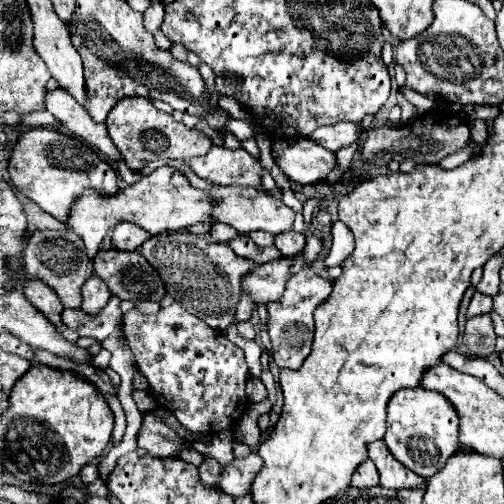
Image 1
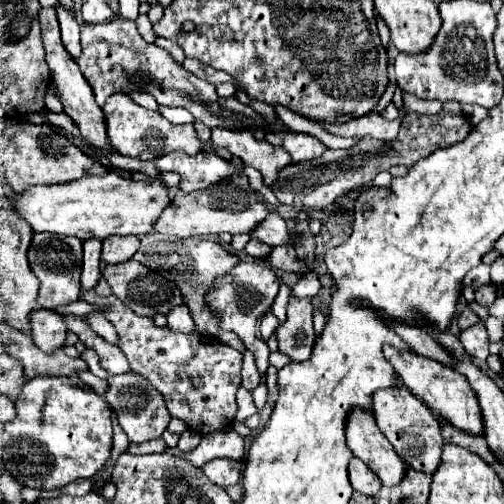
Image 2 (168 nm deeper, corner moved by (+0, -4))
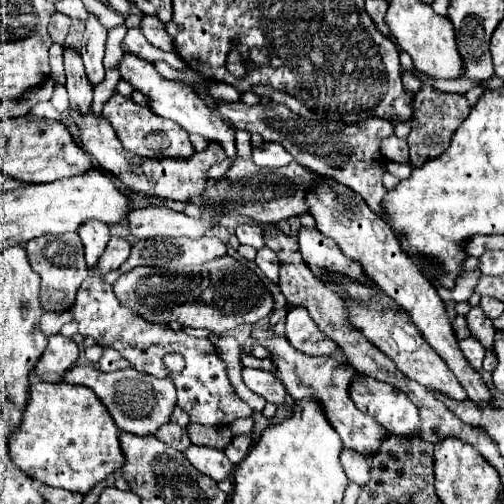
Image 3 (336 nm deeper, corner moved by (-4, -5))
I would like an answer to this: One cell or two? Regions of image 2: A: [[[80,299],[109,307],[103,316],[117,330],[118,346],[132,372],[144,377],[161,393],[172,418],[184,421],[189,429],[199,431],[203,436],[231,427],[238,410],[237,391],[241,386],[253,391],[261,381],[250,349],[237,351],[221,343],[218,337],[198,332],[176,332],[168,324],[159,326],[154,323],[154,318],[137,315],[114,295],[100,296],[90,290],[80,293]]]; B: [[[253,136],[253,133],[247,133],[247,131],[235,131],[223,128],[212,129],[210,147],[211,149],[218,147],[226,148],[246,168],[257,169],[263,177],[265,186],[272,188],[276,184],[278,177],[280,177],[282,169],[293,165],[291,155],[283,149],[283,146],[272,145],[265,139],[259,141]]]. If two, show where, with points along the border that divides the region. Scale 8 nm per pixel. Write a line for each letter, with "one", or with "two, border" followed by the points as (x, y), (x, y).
A: two, border (243, 352), (240, 371), (242, 385)
B: one

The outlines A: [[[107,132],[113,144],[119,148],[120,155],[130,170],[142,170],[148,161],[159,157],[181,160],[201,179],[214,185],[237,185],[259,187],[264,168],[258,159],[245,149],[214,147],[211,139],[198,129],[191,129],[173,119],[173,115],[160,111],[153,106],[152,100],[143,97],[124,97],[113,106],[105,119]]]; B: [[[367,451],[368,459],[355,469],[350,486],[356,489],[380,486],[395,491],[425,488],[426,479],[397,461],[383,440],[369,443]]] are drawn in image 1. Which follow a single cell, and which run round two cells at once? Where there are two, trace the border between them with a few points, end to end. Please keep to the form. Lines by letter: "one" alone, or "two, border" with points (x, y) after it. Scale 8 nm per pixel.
A: two, border (213, 147), (204, 155), (194, 156), (189, 160), (183, 161)
B: two, border (368, 459), (376, 467), (380, 485)

